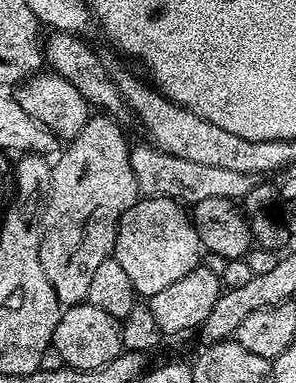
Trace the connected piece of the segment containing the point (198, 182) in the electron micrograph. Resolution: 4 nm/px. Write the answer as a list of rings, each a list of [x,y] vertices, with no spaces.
[[[150,144],[132,145],[131,163],[137,176],[140,195],[148,198],[171,198],[180,204],[194,204],[201,200],[213,200],[213,196],[241,200],[261,180],[260,175],[249,172],[233,172],[232,169],[221,168],[213,164],[197,164],[161,152]]]

